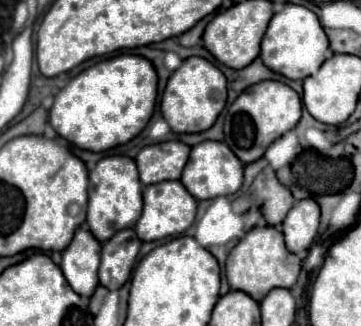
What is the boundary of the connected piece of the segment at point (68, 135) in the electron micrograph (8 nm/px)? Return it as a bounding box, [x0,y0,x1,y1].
[49,54,157,152]

